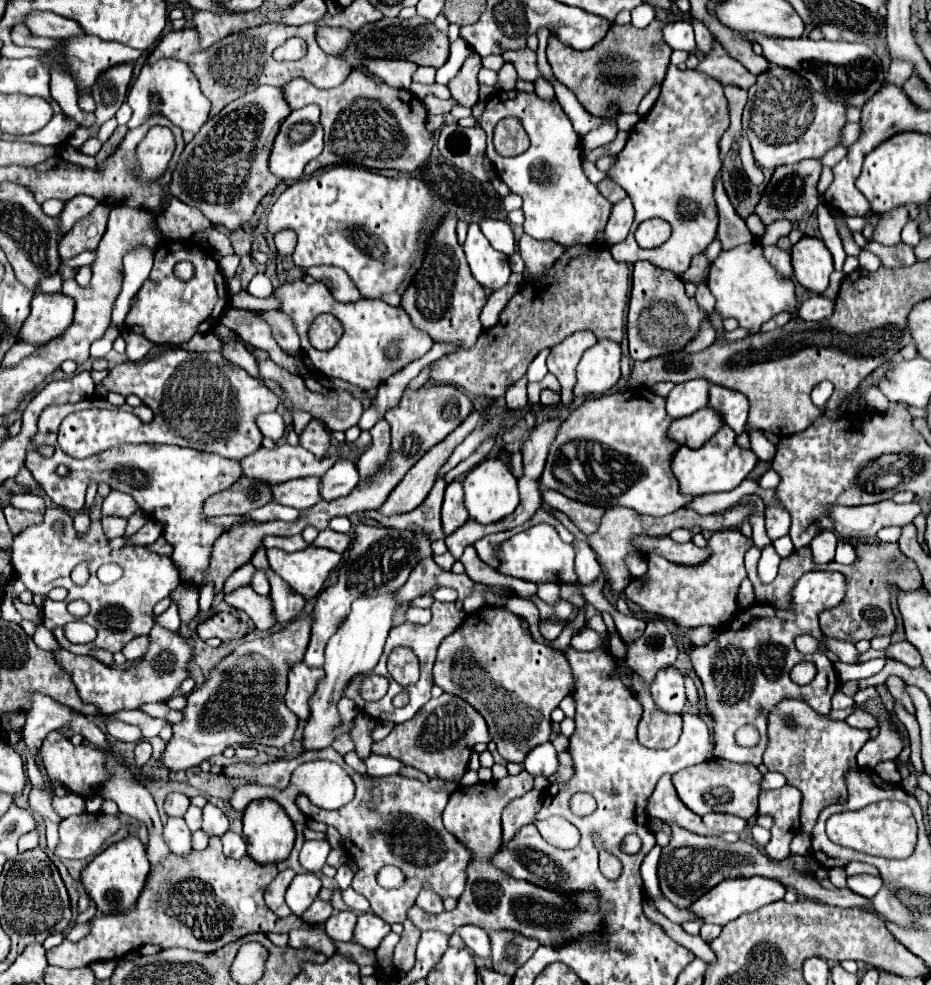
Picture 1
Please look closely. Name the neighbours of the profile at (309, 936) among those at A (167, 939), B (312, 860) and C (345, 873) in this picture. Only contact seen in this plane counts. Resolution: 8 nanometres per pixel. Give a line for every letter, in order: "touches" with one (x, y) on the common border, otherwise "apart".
A: touches (299, 928)
B: apart
C: apart

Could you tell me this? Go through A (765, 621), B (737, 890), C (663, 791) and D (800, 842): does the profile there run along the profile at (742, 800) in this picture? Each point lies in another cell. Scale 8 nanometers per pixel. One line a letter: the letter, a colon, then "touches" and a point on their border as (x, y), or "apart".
A: touches (734, 762)
B: apart
C: touches (682, 801)
D: apart

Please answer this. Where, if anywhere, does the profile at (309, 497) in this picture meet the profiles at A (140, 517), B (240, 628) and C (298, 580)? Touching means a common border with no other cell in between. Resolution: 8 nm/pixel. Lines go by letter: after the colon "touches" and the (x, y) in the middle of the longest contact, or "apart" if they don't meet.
A: apart
B: apart
C: apart

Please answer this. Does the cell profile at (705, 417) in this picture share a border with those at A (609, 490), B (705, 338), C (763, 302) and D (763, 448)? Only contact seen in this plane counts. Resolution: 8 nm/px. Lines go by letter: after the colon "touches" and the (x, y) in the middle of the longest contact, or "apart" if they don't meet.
A: touches (669, 436)
B: apart
C: apart
D: apart

